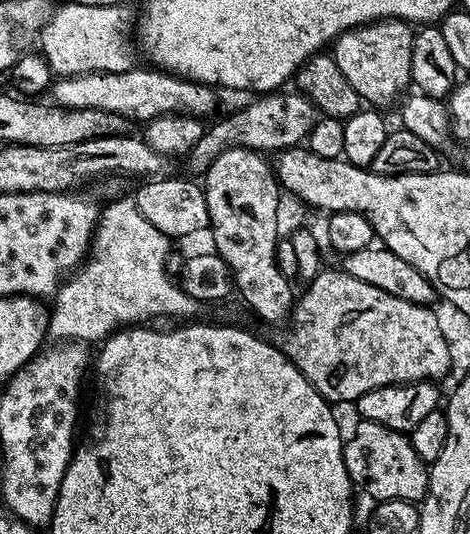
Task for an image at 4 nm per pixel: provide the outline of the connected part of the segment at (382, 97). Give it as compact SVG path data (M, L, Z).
M400 18L367 22L354 30L346 30L332 43L332 53L340 72L352 83L363 103L383 108L399 101L411 89L412 40L415 27Z

